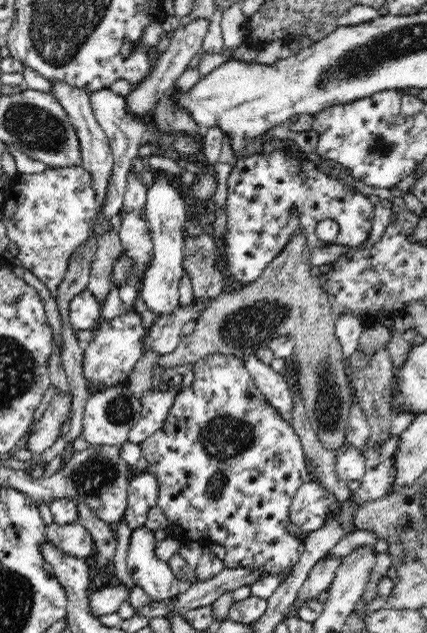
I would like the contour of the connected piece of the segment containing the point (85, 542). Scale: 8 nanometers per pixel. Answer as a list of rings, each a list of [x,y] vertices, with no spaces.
[[[78,522],[47,525],[46,538],[62,549],[67,555],[91,560],[95,552],[92,535]]]

